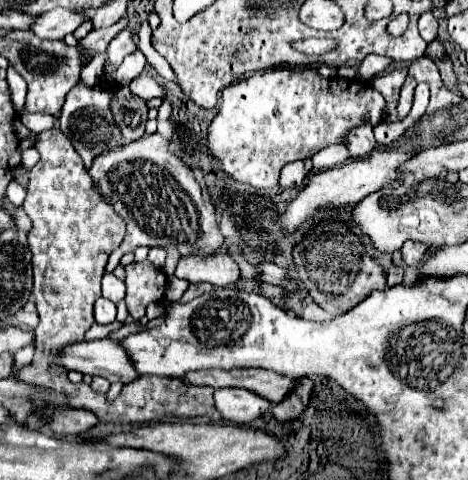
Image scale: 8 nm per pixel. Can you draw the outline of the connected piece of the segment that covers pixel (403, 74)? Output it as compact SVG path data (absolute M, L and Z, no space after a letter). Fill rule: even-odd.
M401 67L401 69L395 69L387 75L381 75L377 79L373 79L373 89L383 93L385 99L389 99L389 103L393 103L393 99L399 99L399 91L401 91L401 85L405 83L407 79L407 69Z

